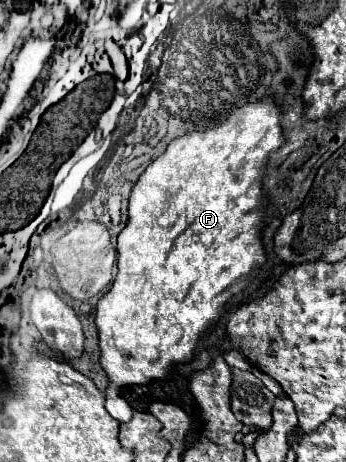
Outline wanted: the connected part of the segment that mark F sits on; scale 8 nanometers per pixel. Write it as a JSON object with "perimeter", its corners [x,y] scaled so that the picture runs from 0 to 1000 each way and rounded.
{"perimeter":[[[789,216],[708,225],[645,268],[500,303],[384,403],[373,481],[338,515],[344,589],[275,675],[292,792],[321,823],[321,835],[303,844],[303,883],[350,918],[379,909],[384,885],[350,861],[344,840],[471,818],[500,788],[552,779],[575,727],[627,697],[650,654],[691,636],[766,571],[772,554],[754,528],[766,450],[754,385],[772,338],[824,307],[806,260],[812,242]]]}

